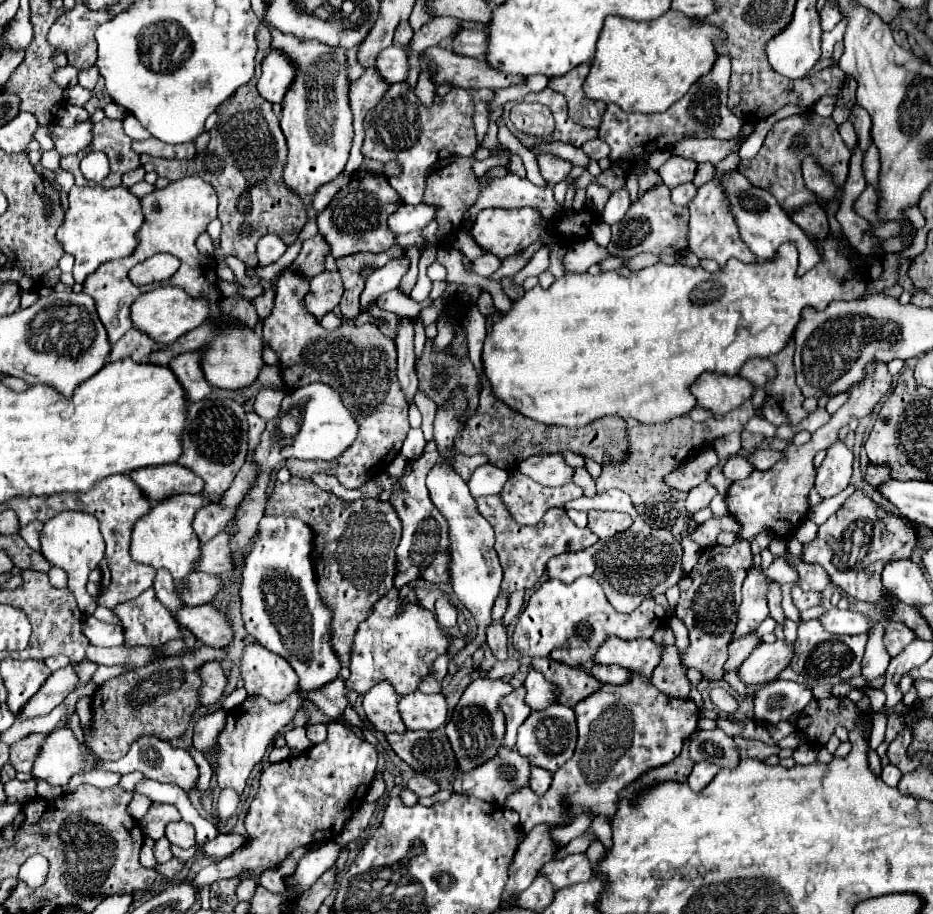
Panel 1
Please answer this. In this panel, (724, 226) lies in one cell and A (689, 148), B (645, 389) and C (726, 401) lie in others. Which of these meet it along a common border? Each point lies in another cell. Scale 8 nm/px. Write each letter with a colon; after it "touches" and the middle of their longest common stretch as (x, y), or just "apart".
A: touches (725, 157)
B: touches (738, 259)
C: apart

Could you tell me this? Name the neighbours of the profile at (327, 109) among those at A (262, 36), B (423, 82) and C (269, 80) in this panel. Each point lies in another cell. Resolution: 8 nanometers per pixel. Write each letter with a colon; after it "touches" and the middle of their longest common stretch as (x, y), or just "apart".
A: touches (270, 35)
B: apart
C: touches (297, 69)

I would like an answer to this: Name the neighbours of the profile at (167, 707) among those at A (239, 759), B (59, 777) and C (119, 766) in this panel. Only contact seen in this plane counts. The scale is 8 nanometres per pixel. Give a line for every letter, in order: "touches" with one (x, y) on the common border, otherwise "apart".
A: apart
B: touches (94, 753)
C: touches (134, 741)

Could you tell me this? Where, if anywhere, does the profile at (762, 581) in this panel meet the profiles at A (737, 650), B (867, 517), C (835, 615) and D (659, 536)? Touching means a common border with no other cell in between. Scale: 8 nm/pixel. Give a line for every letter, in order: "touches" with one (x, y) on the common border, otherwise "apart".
A: touches (745, 634)
B: apart
C: apart
D: apart

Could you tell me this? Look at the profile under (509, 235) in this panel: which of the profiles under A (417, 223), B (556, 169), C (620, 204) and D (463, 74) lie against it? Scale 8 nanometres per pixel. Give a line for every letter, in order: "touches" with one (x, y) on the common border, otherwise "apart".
A: apart
B: apart
C: apart
D: apart

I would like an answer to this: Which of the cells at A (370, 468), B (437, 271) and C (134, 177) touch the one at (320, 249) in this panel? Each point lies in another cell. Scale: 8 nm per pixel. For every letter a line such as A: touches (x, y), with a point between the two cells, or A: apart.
A: touches (299, 271)
B: apart
C: apart

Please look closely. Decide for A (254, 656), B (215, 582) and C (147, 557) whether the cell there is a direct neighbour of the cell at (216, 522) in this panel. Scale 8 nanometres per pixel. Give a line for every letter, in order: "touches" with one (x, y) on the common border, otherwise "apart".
A: apart
B: apart
C: touches (193, 520)

